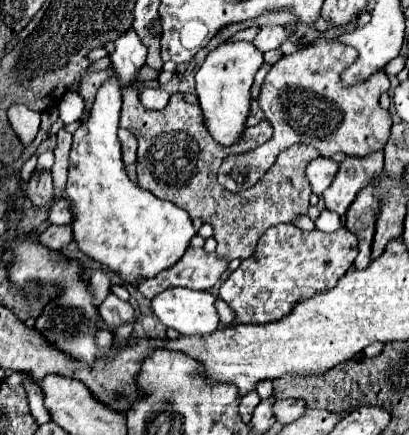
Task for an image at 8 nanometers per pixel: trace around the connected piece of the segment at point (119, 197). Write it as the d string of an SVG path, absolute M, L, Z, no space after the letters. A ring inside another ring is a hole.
M113 64L109 66L109 72L111 72L111 76L101 84L97 98L91 106L89 120L81 122L79 130L73 134L65 198L67 198L69 210L73 214L71 228L73 228L79 248L93 260L107 266L109 270L119 272L127 284L135 284L135 278L137 280L149 278L149 276L155 276L157 272L173 266L183 256L185 246L189 246L189 240L197 232L185 210L181 210L173 202L163 202L153 192L143 190L135 182L129 180L129 176L125 172L125 164L123 164L121 142L117 136L119 112L121 112L121 90L119 90L119 78L117 78Z

